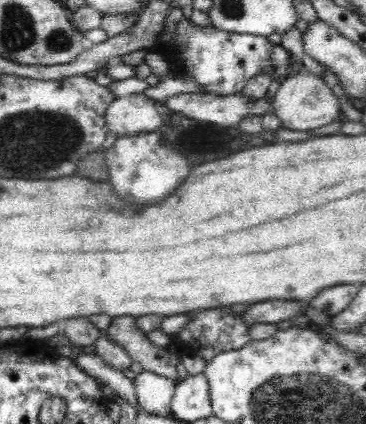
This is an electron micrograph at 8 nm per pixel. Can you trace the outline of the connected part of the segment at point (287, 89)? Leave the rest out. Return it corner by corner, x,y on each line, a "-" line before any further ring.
308,70
285,79
277,88
271,106
271,111
281,121
281,128
292,131
316,130
342,118
342,110
333,91
323,79

